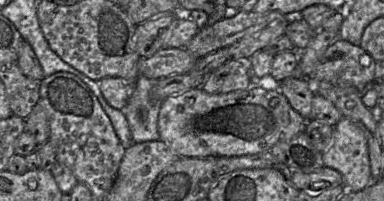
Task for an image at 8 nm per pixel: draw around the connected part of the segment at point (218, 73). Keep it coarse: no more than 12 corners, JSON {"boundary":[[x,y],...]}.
{"boundary":[[231,58],[209,73],[201,88],[209,94],[244,90],[252,74]]}

